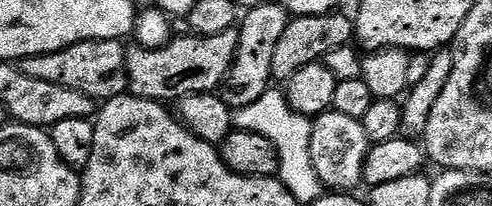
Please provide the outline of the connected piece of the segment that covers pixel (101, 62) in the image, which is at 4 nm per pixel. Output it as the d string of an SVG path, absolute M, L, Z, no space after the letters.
M122 40L117 41L82 41L73 43L61 51L53 51L45 55L25 57L18 62L17 68L29 79L39 79L41 83L53 83L57 87L69 87L69 91L81 91L81 95L90 97L96 103L112 101L114 97L122 97L127 89L127 49Z

